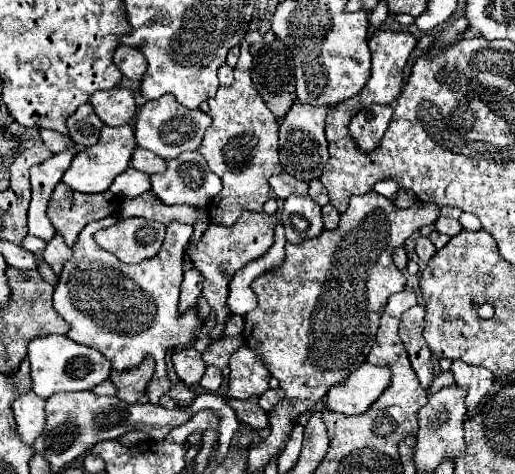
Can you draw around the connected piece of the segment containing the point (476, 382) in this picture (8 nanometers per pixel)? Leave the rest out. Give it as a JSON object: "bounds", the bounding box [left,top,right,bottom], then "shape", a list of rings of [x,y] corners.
{"bounds":[451,360,495,410],"shape":[[[453,360],[451,372],[455,374],[457,384],[465,386],[467,392],[467,408],[473,410],[479,406],[479,402],[491,392],[491,386],[495,382],[493,374],[479,366],[469,366],[463,360]]]}

